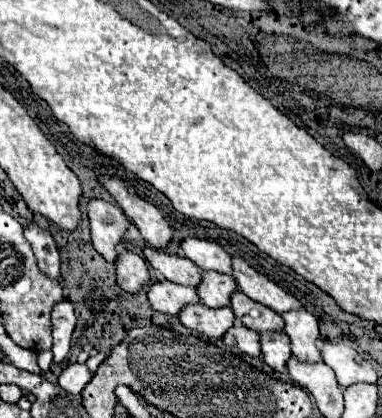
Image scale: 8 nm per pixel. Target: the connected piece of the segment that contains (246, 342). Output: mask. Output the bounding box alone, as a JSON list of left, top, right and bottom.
[222,323,260,357]

